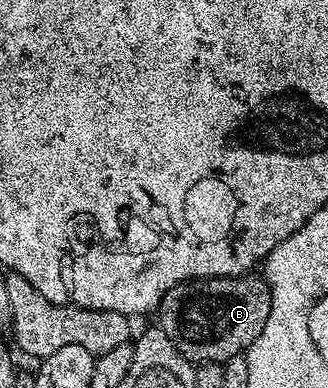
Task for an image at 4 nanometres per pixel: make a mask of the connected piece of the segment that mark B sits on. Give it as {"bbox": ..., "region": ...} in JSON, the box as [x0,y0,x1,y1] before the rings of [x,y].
{"bbox":[158,272,271,364],"region":[[[252,272],[241,274],[239,278],[193,280],[170,288],[170,292],[162,296],[158,325],[189,362],[227,364],[241,357],[254,340],[258,340],[262,328],[266,328],[271,303],[268,283]]]}

